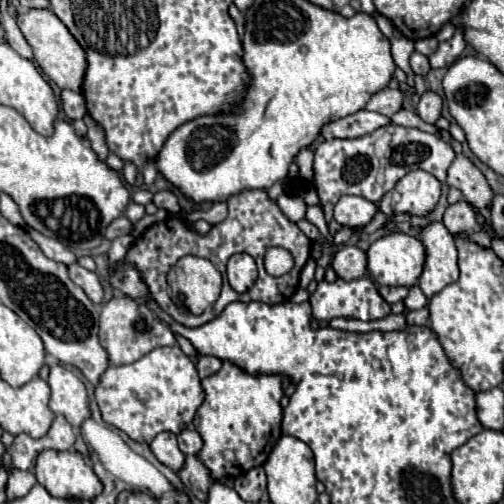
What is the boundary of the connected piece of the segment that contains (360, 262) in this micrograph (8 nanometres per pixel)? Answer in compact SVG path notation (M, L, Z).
M342 246L330 264L340 280L354 280L368 274L366 270L366 254L356 246Z

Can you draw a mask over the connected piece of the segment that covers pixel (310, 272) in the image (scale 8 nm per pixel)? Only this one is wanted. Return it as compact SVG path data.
M310 256L310 260L306 262L306 266L302 268L302 274L300 274L300 288L308 288L308 284L314 280L314 266L316 266L316 262Z

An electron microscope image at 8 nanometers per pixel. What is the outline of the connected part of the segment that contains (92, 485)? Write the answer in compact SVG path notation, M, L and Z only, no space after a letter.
M44 450L36 460L34 474L38 484L56 498L94 500L102 492L102 482L78 452Z

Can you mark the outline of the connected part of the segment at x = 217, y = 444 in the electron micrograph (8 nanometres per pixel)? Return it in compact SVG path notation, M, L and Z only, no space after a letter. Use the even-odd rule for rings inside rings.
M222 362L216 374L202 380L202 388L204 402L194 416L194 426L204 446L196 458L208 468L210 478L238 478L250 468L262 466L282 436L282 378L264 374L252 376L230 362ZM224 452L232 452L234 460L226 460Z

